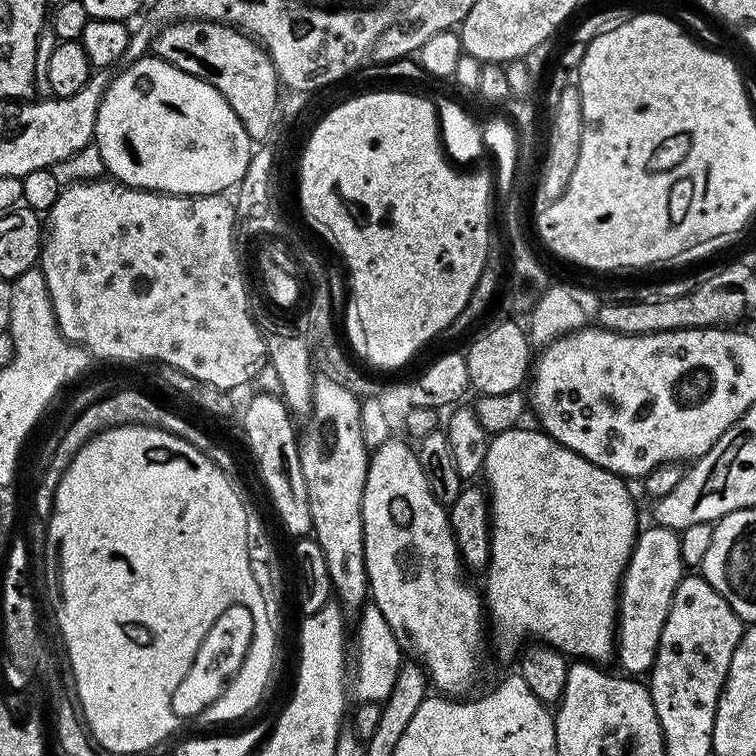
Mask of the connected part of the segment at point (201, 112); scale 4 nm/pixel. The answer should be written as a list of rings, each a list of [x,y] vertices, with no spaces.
[[[155,54],[143,56],[141,60],[135,60],[133,64],[127,65],[123,70],[125,72],[117,71],[113,75],[110,86],[98,106],[98,122],[94,137],[94,148],[100,151],[100,160],[108,167],[107,175],[111,179],[147,192],[165,192],[168,196],[214,196],[227,193],[227,188],[234,187],[244,175],[249,175],[254,142],[246,134],[238,114],[234,114],[234,110],[230,110],[226,98],[222,98],[222,94],[218,94],[218,90],[214,90],[214,86],[202,82],[202,78],[194,78],[194,74],[186,74],[186,70],[178,70],[178,66],[174,66],[169,60],[161,60]]]

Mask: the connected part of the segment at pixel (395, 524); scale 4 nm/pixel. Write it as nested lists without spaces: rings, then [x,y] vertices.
[[[396,438],[382,442],[382,446],[371,449],[368,457],[368,473],[366,474],[366,490],[362,494],[362,526],[364,527],[364,565],[368,571],[370,600],[380,612],[380,620],[389,624],[394,638],[398,642],[401,653],[419,664],[428,674],[431,687],[437,693],[449,698],[464,698],[472,688],[472,675],[480,668],[480,659],[484,656],[484,632],[486,636],[486,605],[483,595],[467,580],[466,569],[460,562],[460,555],[452,537],[452,527],[448,521],[445,505],[439,504],[426,482],[426,474],[416,457],[415,447],[411,443],[403,444]]]

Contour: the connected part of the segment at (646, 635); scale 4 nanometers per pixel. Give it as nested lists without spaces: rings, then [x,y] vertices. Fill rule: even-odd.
[[[651,526],[639,533],[632,547],[632,556],[620,581],[618,601],[618,631],[616,633],[615,659],[620,659],[621,673],[640,678],[651,673],[652,663],[662,638],[662,626],[666,626],[666,614],[670,614],[670,602],[674,602],[674,590],[686,575],[682,558],[680,532],[659,526]]]

